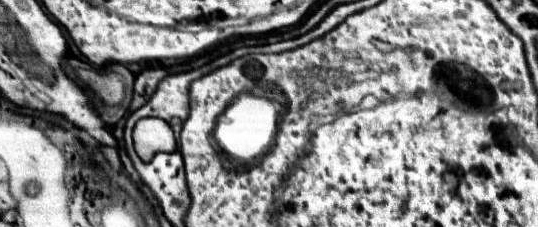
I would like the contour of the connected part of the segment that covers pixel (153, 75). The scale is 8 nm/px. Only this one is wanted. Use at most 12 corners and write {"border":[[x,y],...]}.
{"border":[[150,68],[136,76],[128,114],[144,106],[168,68]]}

